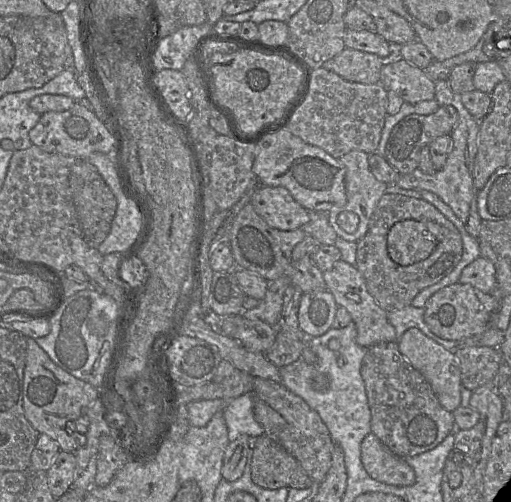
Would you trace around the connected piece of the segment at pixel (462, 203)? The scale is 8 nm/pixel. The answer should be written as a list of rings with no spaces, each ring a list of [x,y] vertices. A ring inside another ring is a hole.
[[[440,80],[435,83],[435,100],[440,106],[452,106],[458,114],[458,121],[450,133],[451,151],[445,166],[432,174],[426,174],[419,168],[412,173],[400,175],[396,185],[403,189],[415,191],[430,191],[437,195],[444,203],[446,203],[455,215],[463,223],[466,231],[474,238],[478,238],[481,224],[481,217],[477,209],[477,190],[474,188],[473,167],[474,159],[477,153],[477,137],[479,131],[479,123],[469,111],[464,107],[460,98],[461,94],[454,93],[447,80]]]

